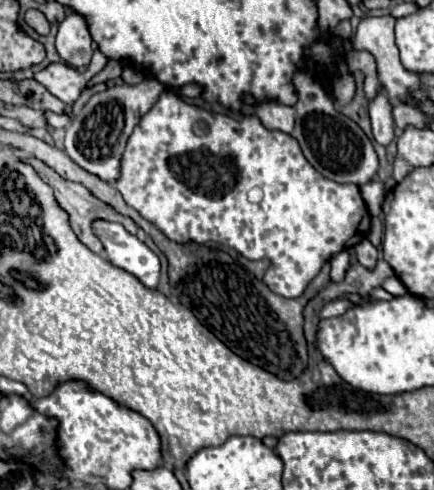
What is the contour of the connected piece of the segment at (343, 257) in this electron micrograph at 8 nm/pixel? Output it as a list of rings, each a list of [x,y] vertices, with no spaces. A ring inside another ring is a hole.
[[[343,250],[331,260],[331,280],[333,282],[343,282],[347,270],[349,270],[349,252]]]

